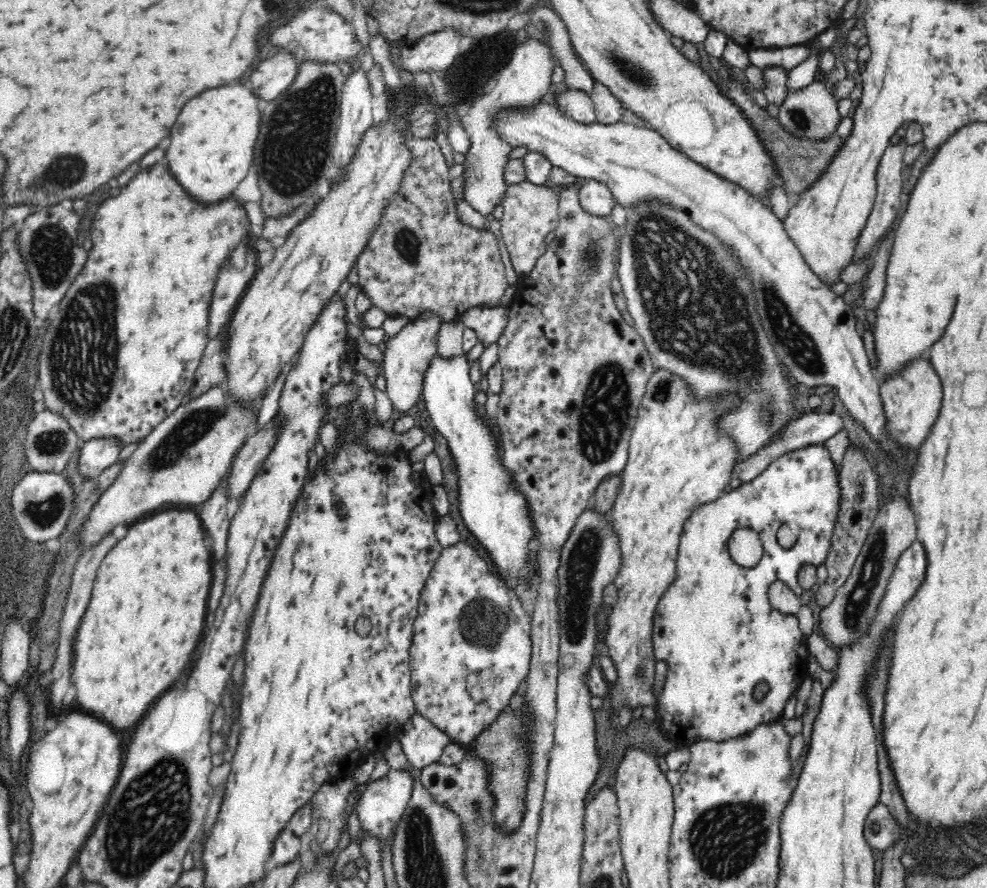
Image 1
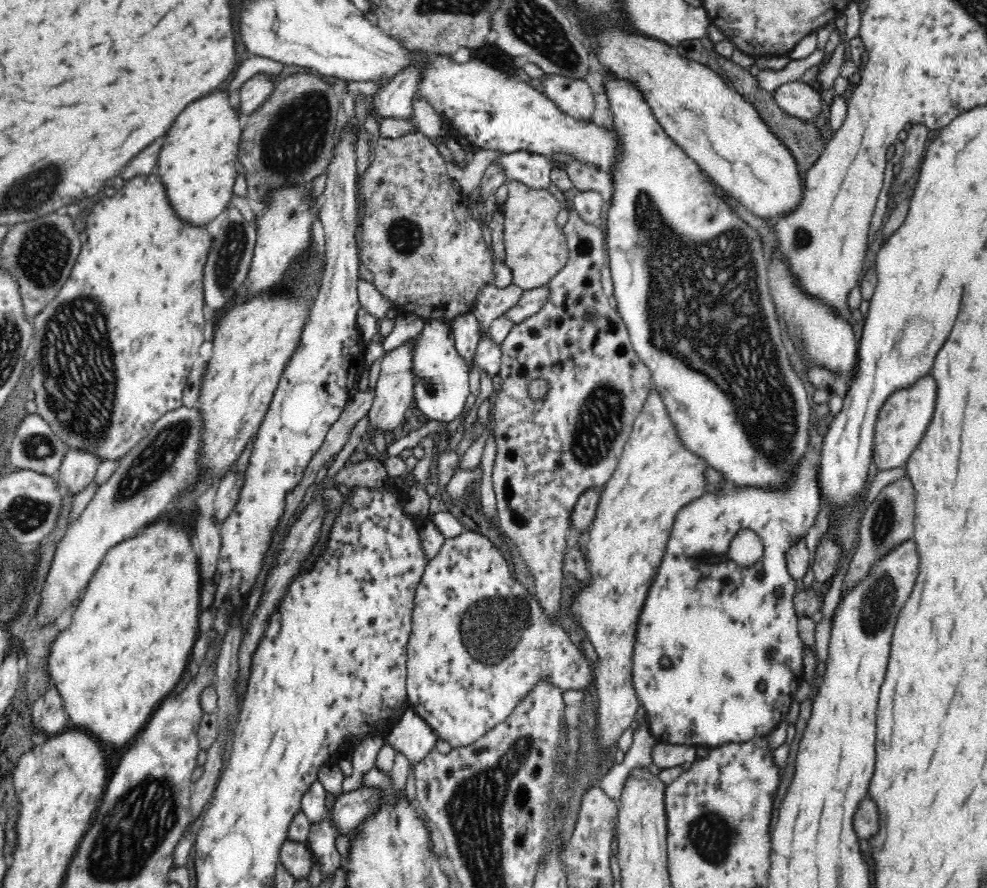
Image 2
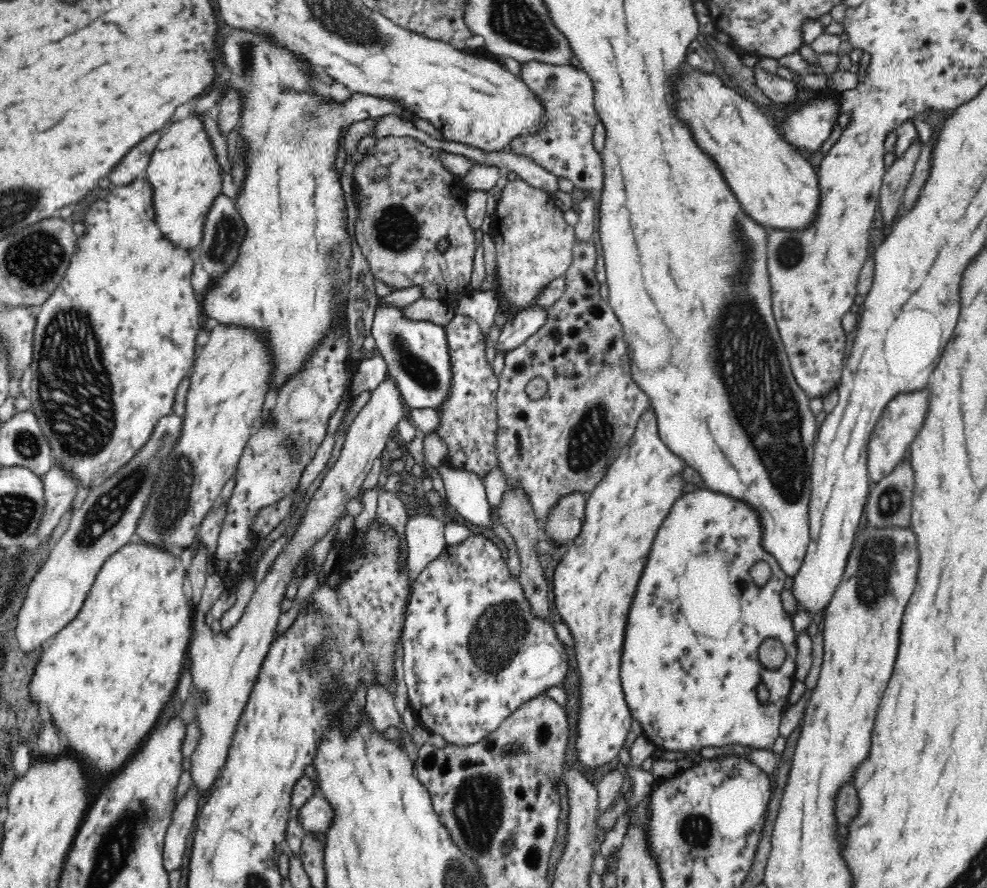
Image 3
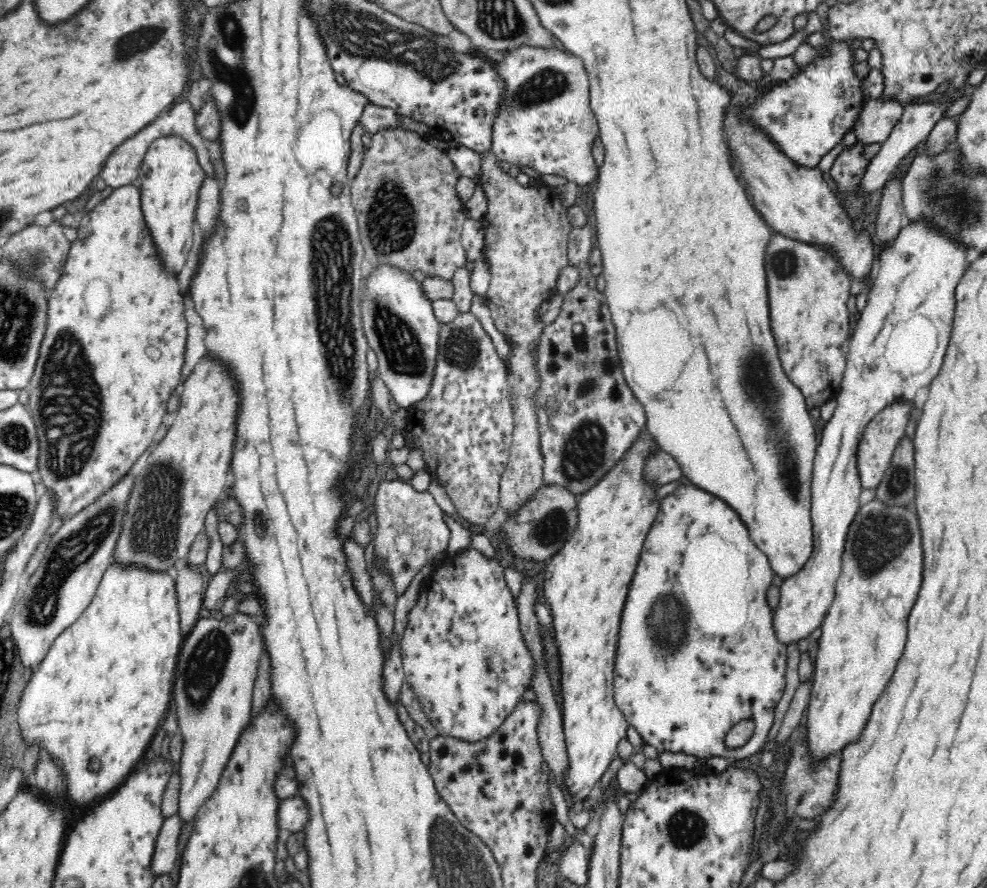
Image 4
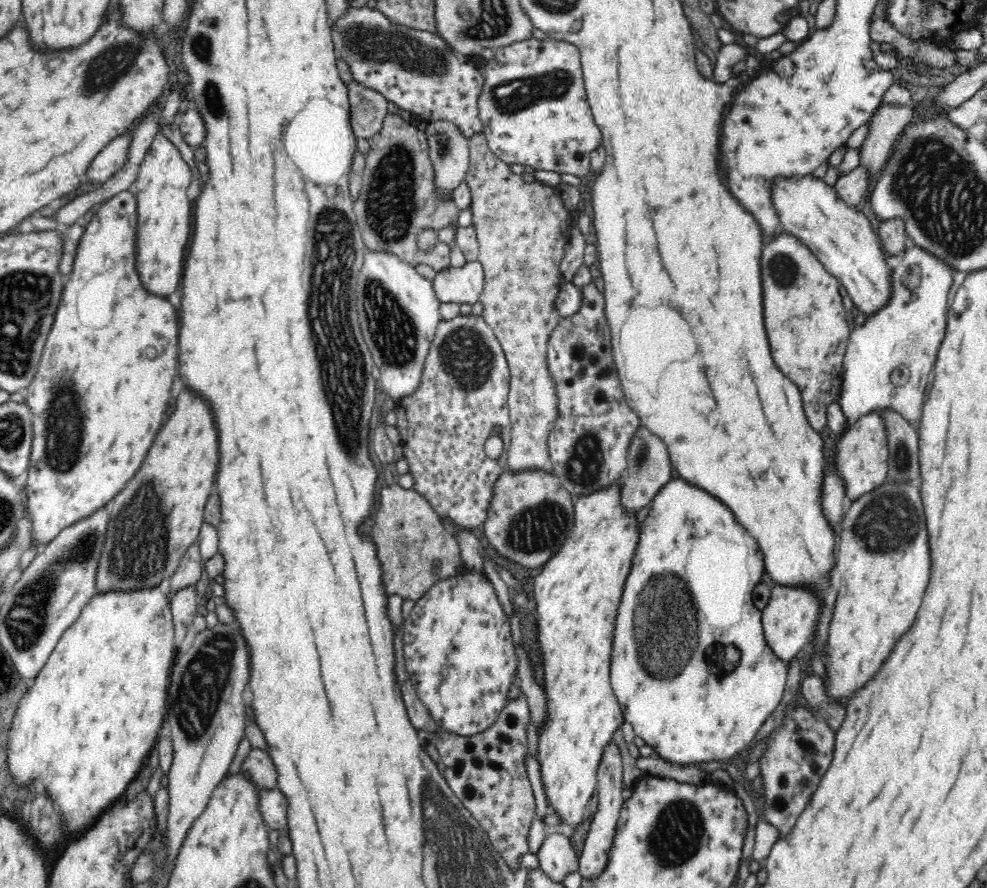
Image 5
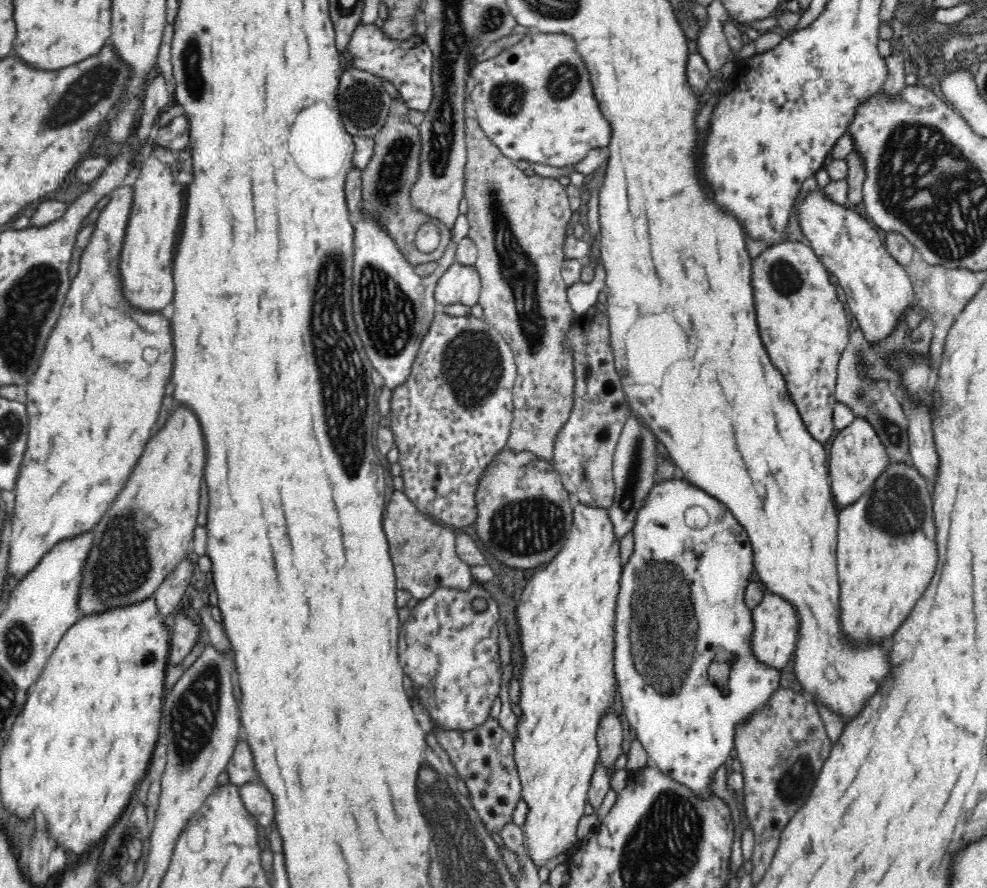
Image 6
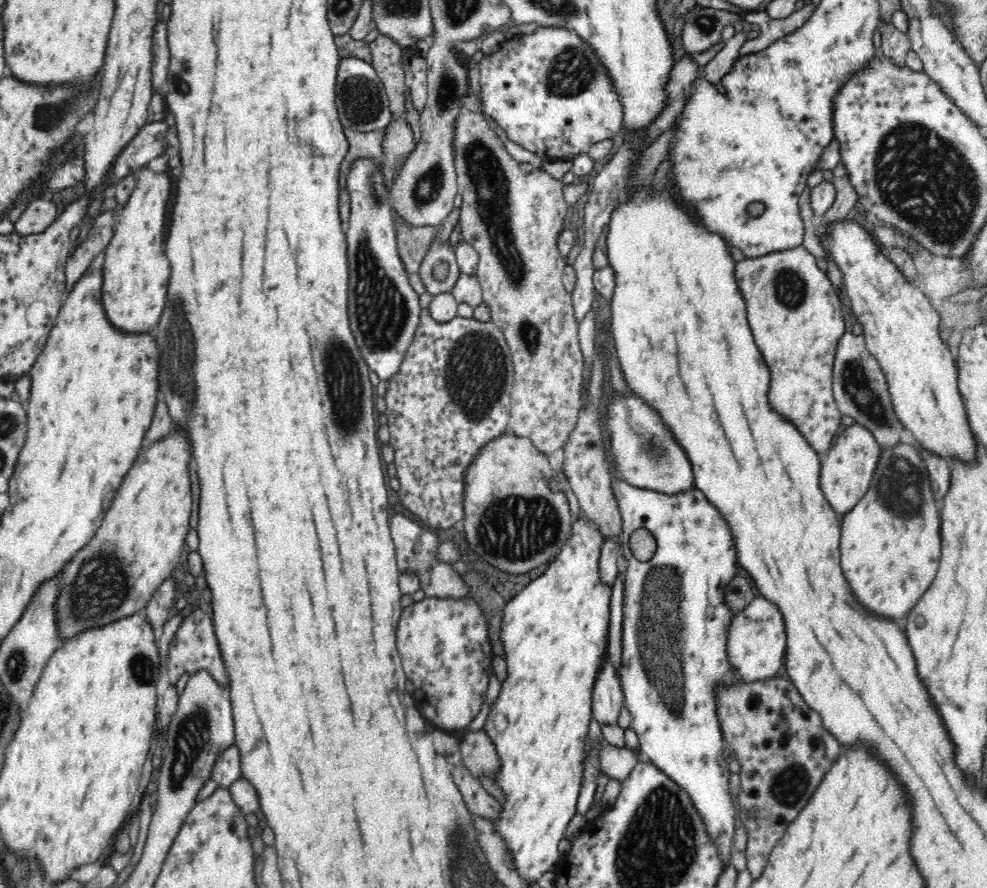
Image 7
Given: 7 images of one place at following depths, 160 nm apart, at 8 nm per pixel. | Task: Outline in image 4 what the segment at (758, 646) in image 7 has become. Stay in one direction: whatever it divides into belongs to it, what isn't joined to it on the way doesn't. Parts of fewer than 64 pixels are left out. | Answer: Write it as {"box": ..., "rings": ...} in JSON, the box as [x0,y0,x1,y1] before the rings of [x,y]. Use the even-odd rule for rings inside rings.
{"box":[772,222,966,648],"rings":[[[914,222],[906,223],[904,227],[900,229],[899,235],[890,244],[886,245],[885,250],[880,252],[880,258],[877,261],[877,270],[874,274],[874,280],[872,286],[870,286],[870,293],[868,294],[868,302],[866,307],[861,313],[856,327],[854,328],[854,334],[849,339],[849,351],[847,354],[847,361],[845,364],[845,370],[843,372],[843,379],[841,380],[841,389],[836,396],[837,405],[832,415],[832,418],[825,424],[822,430],[822,438],[820,438],[820,444],[817,446],[816,456],[813,464],[813,473],[811,478],[811,521],[813,526],[813,539],[814,539],[814,552],[810,556],[809,562],[806,562],[806,566],[800,570],[794,576],[784,579],[783,584],[780,585],[780,600],[778,607],[773,610],[772,627],[774,627],[774,633],[776,633],[776,639],[787,648],[788,645],[796,643],[803,638],[807,638],[816,628],[822,626],[822,621],[826,618],[830,610],[832,602],[835,597],[835,585],[838,581],[838,576],[841,574],[842,558],[845,552],[846,536],[848,536],[848,530],[850,530],[850,524],[858,512],[860,502],[865,498],[865,494],[862,491],[862,485],[860,484],[860,475],[858,475],[858,469],[856,468],[856,450],[858,450],[858,442],[862,438],[862,432],[874,416],[878,412],[882,412],[887,406],[894,403],[910,404],[918,392],[918,388],[922,386],[928,386],[943,364],[944,356],[948,348],[949,340],[951,338],[952,322],[954,320],[954,288],[956,284],[960,282],[962,274],[964,274],[964,268],[966,268],[966,250],[962,250],[956,242],[952,242],[950,238],[946,238],[946,235],[936,232],[936,229],[932,230],[930,225],[926,222]]]}

